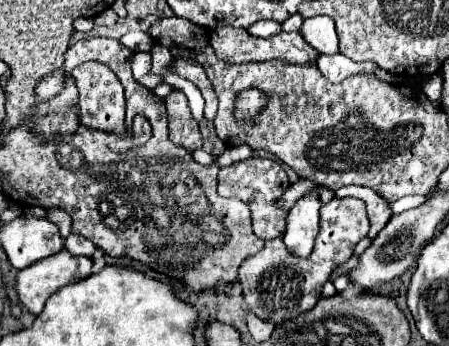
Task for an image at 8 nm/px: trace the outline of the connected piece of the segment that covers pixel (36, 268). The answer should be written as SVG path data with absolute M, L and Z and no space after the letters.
M62 249L60 253L50 255L46 259L40 259L34 265L18 271L18 275L16 275L16 291L18 291L20 301L28 307L28 311L38 315L44 309L44 305L46 305L46 301L48 301L48 297L52 293L56 293L64 285L70 285L70 283L76 283L76 281L88 277L90 273L92 273L92 259L76 257L76 255L68 253L66 249Z

